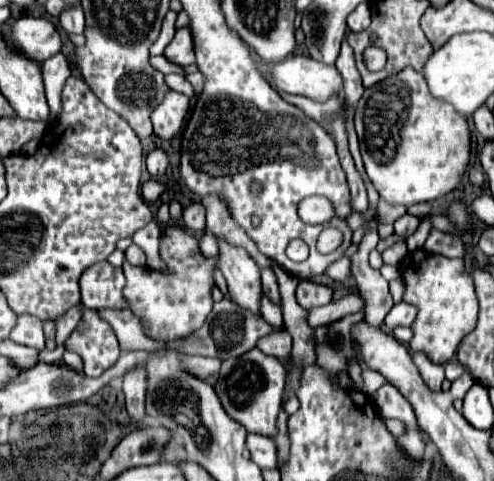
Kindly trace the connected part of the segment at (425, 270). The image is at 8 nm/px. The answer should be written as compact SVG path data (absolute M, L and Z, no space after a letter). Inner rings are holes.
M425 250L413 252L413 258L401 264L401 274L407 284L405 302L411 302L419 308L415 322L411 324L413 338L409 342L413 352L425 352L435 364L447 364L459 346L459 342L475 328L477 324L477 296L473 278L465 272L463 258L431 256ZM429 258L437 264L421 264L417 260Z

